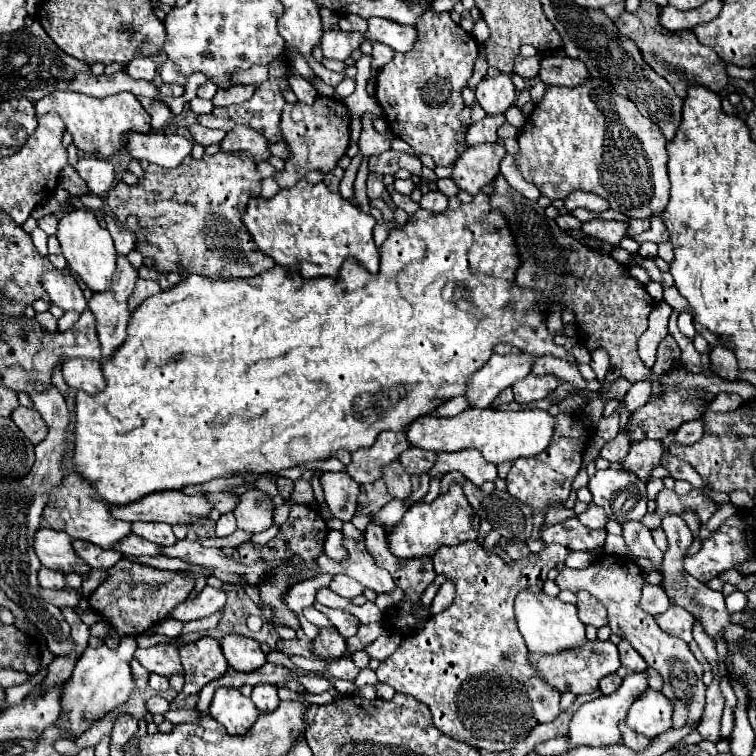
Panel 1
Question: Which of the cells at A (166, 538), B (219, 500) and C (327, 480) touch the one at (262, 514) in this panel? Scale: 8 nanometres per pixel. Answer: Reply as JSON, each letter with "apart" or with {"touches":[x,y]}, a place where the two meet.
{"A":"apart","B":{"touches":[238,503]},"C":"apart"}

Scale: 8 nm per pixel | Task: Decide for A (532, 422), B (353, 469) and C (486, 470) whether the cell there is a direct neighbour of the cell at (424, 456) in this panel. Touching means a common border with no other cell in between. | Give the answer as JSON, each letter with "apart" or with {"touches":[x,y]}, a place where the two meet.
{"A":{"touches":[423,448]},"B":{"touches":[403,450]},"C":{"touches":[433,464]}}

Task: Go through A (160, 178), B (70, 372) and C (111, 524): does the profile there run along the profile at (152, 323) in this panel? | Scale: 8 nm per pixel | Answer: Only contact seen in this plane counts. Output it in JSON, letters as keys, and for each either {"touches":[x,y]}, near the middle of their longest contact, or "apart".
{"A":{"touches":[228,277]},"B":{"touches":[103,379]},"C":{"touches":[92,487]}}

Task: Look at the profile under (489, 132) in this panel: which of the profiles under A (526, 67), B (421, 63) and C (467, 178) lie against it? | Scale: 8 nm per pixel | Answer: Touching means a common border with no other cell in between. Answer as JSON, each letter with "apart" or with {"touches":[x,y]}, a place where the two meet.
{"A":"apart","B":{"touches":[465,137]},"C":{"touches":[482,143]}}

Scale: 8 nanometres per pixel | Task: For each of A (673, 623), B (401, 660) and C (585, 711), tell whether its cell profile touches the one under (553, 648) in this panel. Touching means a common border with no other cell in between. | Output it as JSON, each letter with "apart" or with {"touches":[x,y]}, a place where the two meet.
{"A":"apart","B":{"touches":[515,617]},"C":"apart"}

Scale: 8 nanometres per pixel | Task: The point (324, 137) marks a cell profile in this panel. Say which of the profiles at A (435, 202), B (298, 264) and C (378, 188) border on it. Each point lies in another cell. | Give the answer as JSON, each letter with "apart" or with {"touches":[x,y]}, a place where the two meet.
{"A":"apart","B":{"touches":[300,181]},"C":"apart"}

